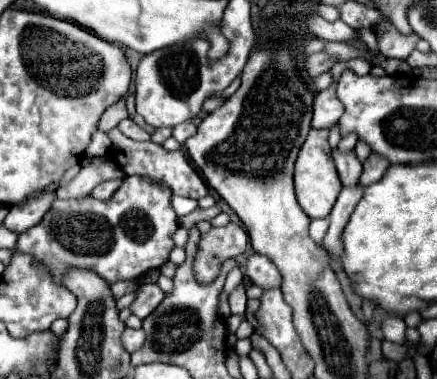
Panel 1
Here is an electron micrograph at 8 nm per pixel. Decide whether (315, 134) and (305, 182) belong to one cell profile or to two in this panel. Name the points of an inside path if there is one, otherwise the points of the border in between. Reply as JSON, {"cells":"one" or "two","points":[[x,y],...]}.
{"cells":"one","points":[[305,156],[312,175]]}

